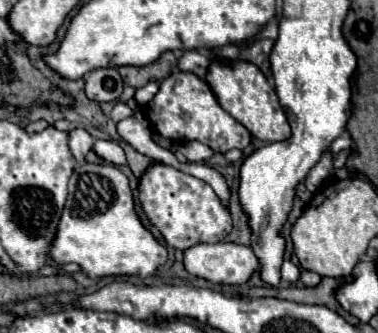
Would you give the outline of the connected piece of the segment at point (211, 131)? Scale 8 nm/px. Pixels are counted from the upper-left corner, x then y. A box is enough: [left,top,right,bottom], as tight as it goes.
[143,71,251,153]

